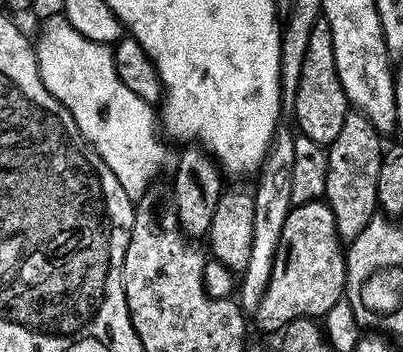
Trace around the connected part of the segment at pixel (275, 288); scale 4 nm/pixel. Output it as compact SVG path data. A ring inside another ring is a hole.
M324 199L295 204L287 214L287 222L283 222L283 234L279 236L279 246L275 250L271 278L255 313L258 326L265 332L277 334L293 320L324 318L327 310L344 297L346 278L345 248L335 226L335 214L331 214L331 206Z

